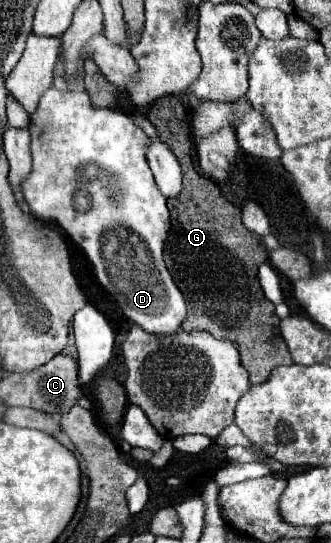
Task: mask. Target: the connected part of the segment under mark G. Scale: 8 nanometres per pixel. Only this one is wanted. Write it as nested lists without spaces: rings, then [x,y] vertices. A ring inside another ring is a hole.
[[[164,96],[154,102],[146,118],[156,128],[160,140],[174,152],[184,174],[184,188],[180,196],[168,200],[172,222],[166,240],[168,250],[164,250],[166,268],[184,294],[188,306],[188,316],[182,322],[182,328],[200,328],[212,332],[212,336],[238,344],[242,366],[250,374],[250,384],[260,384],[276,366],[292,364],[284,338],[278,330],[280,318],[274,314],[274,304],[262,296],[258,282],[258,266],[268,260],[268,250],[262,244],[262,236],[250,232],[242,224],[240,208],[226,202],[210,178],[206,190],[206,178],[198,174],[190,156],[192,142],[186,106],[176,96]],[[174,116],[184,122],[178,136],[172,136],[166,130],[166,122]]]

